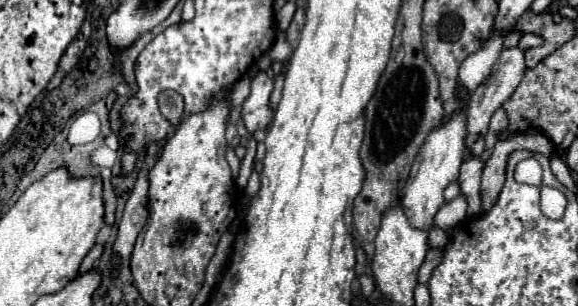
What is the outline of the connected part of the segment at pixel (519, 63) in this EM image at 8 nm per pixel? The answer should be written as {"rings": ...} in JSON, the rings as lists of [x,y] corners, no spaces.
{"rings":[[[511,47],[511,49],[505,49],[499,57],[499,61],[495,63],[489,79],[479,85],[473,93],[471,93],[471,99],[469,99],[469,111],[467,111],[467,119],[469,119],[469,135],[467,135],[467,147],[473,145],[473,141],[477,139],[477,135],[485,135],[487,133],[487,127],[489,127],[489,119],[493,115],[495,109],[499,109],[509,97],[511,93],[517,89],[523,73],[525,73],[525,49],[519,49],[519,47]]]}

